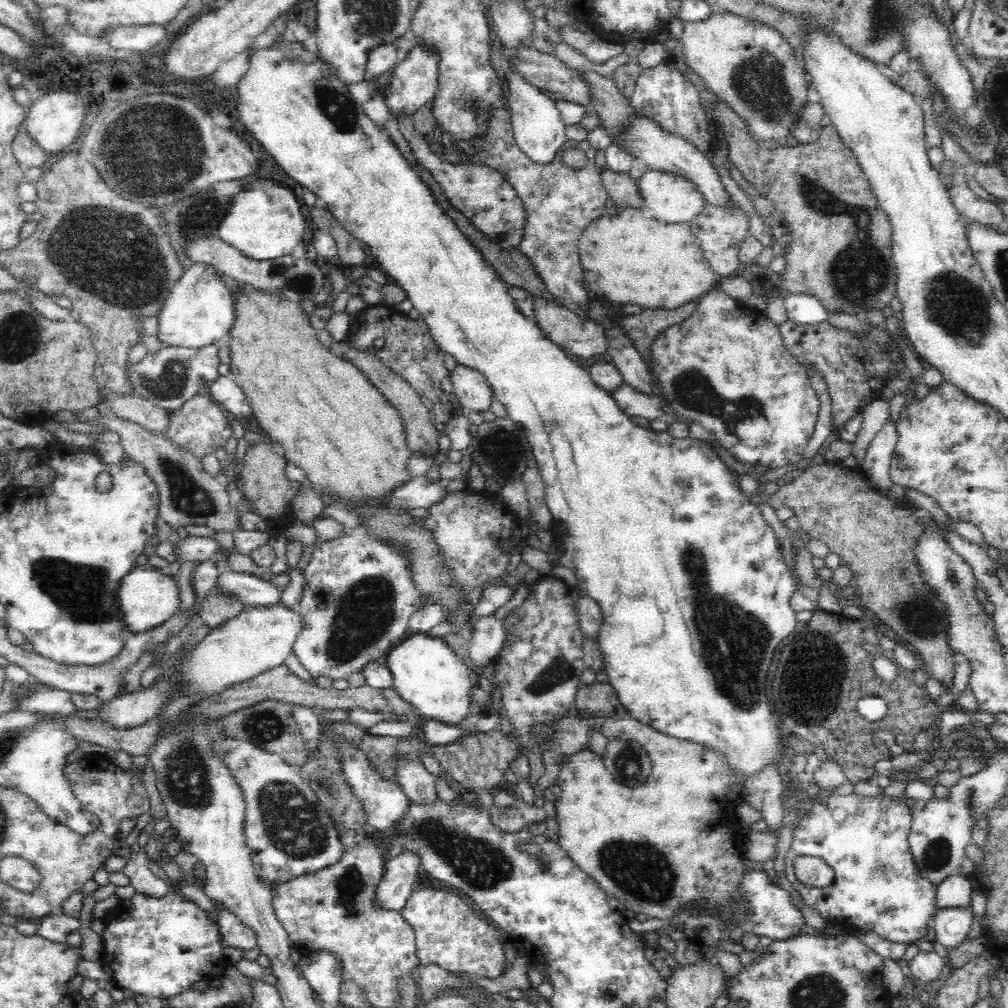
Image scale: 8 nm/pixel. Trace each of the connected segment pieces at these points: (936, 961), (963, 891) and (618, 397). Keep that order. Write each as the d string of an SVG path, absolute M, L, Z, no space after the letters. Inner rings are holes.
M919 950L918 954L910 960L909 968L916 987L920 991L925 984L938 980L946 973L947 961L934 950L930 952Z
M956 873L935 885L936 912L946 910L946 908L971 908L971 898L975 892L969 881L968 877Z
M624 384L621 388L618 388L618 391L612 393L612 396L616 400L618 407L627 415L642 416L646 420L656 420L656 418L661 418L664 414L664 404L662 404L663 401L658 396L649 396L640 390L630 387L628 384Z

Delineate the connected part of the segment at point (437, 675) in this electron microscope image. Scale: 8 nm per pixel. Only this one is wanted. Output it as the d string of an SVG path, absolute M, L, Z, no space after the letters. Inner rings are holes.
M415 633L398 648L388 652L383 661L389 665L393 687L400 698L411 704L418 714L442 724L462 724L469 717L473 684L468 667L440 637Z

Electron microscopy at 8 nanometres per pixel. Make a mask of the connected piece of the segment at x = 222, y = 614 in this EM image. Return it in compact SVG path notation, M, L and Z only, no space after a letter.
M213 590L208 594L210 599L202 604L202 610L200 610L200 618L203 622L210 625L210 628L218 628L224 626L229 620L232 620L234 616L238 616L240 612L245 610L245 605L240 600L234 598L228 598L228 596L222 596L221 594L213 594Z

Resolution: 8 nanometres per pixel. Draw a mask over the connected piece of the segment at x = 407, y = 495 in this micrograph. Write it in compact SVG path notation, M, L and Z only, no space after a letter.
M418 475L394 490L389 502L390 507L430 509L444 502L450 494L448 481L440 478L437 482L432 482L427 475Z

